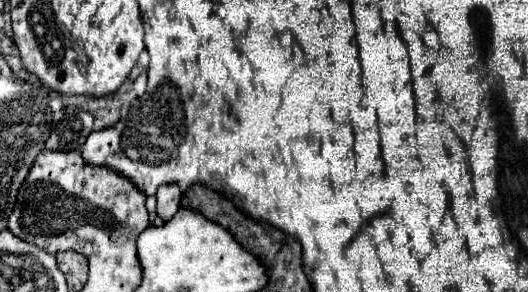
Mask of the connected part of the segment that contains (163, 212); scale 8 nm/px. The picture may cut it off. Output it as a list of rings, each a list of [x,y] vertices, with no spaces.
[[[163,184],[157,190],[157,214],[163,220],[169,220],[177,210],[181,202],[181,190],[177,184]]]

